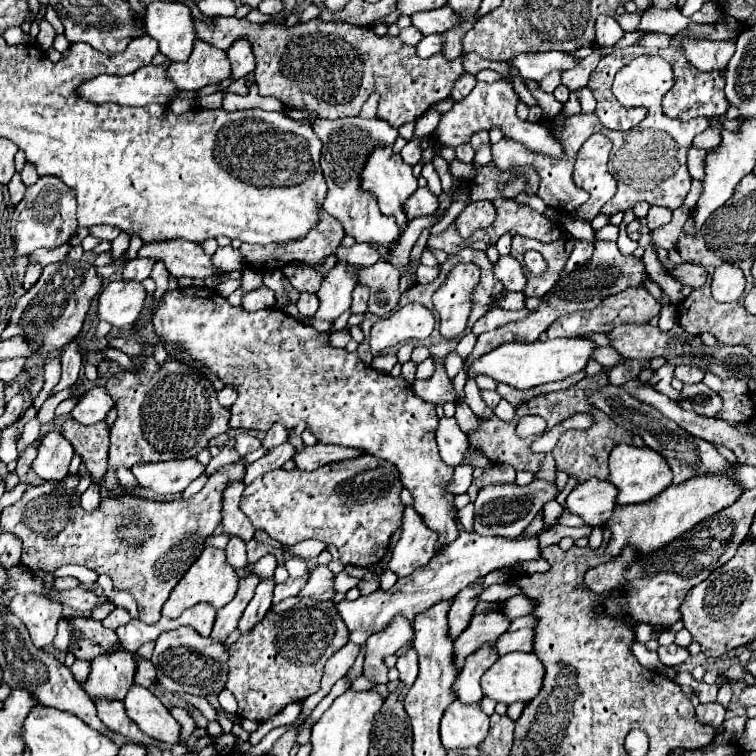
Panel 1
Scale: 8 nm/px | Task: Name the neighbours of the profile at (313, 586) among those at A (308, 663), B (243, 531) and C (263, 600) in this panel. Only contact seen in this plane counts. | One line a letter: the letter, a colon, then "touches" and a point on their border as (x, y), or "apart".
A: touches (313, 598)
B: apart
C: apart

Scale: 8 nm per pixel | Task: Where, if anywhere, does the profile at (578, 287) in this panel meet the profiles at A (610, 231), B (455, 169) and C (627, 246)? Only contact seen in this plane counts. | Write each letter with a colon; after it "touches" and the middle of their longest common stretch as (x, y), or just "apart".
A: touches (606, 240)
B: apart
C: touches (621, 250)

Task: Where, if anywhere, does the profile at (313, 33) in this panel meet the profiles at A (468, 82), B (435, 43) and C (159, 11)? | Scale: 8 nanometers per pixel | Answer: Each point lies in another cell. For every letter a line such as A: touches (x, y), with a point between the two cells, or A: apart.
A: touches (455, 82)
B: touches (425, 57)
C: touches (195, 27)

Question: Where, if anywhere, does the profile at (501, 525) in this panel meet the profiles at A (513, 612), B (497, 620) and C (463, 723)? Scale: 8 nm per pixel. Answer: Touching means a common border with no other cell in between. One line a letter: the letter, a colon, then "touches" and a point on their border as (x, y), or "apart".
A: apart
B: apart
C: apart

